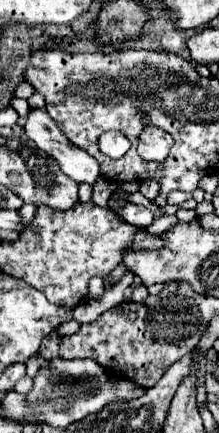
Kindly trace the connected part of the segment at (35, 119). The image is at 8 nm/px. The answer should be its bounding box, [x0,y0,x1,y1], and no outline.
[25,108,99,184]

